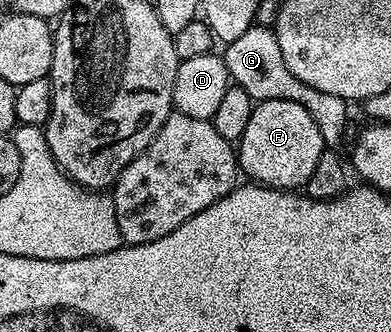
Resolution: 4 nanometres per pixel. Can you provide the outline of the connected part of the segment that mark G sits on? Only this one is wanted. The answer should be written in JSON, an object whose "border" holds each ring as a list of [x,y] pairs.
{"border":[[[254,24],[245,31],[242,36],[229,42],[224,47],[222,60],[227,66],[228,74],[232,83],[243,90],[256,103],[263,101],[295,101],[303,105],[307,114],[311,115],[319,128],[326,149],[337,150],[342,146],[347,130],[349,118],[348,101],[339,98],[338,95],[324,93],[307,86],[299,78],[295,78],[287,64],[283,61],[282,50],[279,48],[278,38],[272,27]]]}

